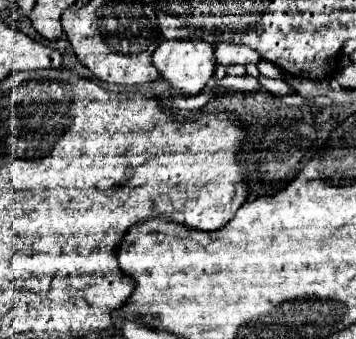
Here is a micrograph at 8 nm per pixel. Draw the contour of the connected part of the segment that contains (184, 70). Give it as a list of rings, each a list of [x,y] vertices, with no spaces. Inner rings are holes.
[[[168,40],[152,54],[160,76],[188,94],[200,94],[214,76],[214,48],[200,40]]]

